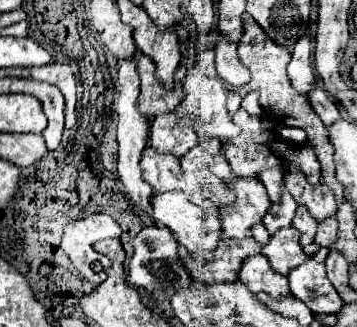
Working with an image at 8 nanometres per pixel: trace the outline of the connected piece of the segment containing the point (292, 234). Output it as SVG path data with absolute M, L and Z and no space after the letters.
M293 226L281 228L275 236L271 236L271 242L263 246L261 254L271 260L273 270L281 276L289 276L293 268L309 260L309 256L303 252L299 244L299 232Z

